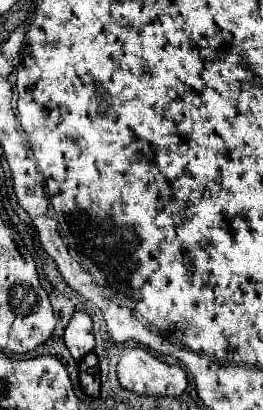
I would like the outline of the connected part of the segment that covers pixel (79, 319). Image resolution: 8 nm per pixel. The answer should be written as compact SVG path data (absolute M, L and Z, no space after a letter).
M77 311L73 315L73 319L69 321L69 325L65 329L65 345L77 361L81 361L87 353L93 351L93 347L95 347L93 321L87 313Z

